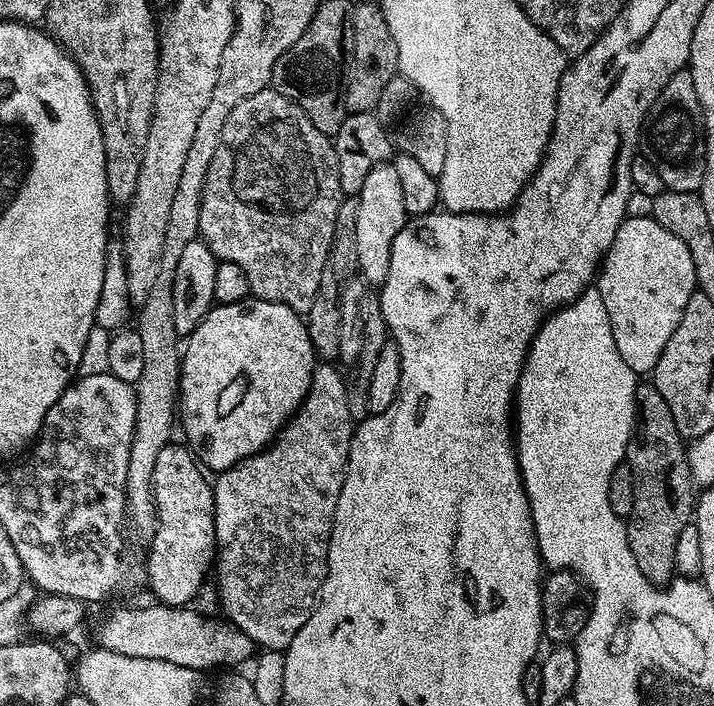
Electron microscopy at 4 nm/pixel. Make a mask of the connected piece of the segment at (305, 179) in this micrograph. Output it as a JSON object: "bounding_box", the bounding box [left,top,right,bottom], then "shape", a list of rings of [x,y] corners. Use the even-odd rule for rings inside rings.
{"bounding_box":[198,87,342,314],"shape":[[[271,87],[262,89],[258,94],[238,102],[234,110],[230,110],[230,118],[226,118],[226,126],[222,126],[222,138],[218,142],[218,150],[214,150],[214,162],[210,162],[210,170],[206,174],[206,182],[202,190],[202,206],[198,214],[199,239],[216,256],[217,261],[234,262],[234,266],[242,266],[246,273],[246,282],[250,282],[250,293],[255,299],[274,302],[282,306],[290,306],[290,310],[306,314],[314,306],[314,298],[318,294],[318,286],[322,282],[322,266],[326,266],[328,251],[336,233],[336,219],[342,193],[340,179],[336,169],[336,150],[333,141],[306,118],[302,109],[290,98],[278,94]]]}

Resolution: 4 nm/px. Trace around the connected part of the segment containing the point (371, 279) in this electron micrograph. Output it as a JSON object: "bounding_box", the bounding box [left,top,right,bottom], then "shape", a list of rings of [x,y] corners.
{"bounding_box":[355,163,409,286],"shape":[[[395,163],[380,164],[370,170],[370,174],[366,174],[366,182],[362,182],[362,190],[355,197],[355,202],[356,267],[359,275],[369,285],[380,286],[390,270],[390,250],[394,246],[394,238],[398,238],[398,230],[402,230],[402,226],[409,219],[406,206],[402,202],[402,185],[398,183]]]}

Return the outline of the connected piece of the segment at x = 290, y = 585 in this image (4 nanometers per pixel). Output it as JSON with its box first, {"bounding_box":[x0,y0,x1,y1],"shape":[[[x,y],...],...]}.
{"bounding_box":[212,363,354,650],"shape":[[[317,363],[306,398],[285,422],[276,439],[261,452],[255,452],[219,473],[212,484],[218,549],[214,576],[216,572],[223,615],[253,638],[276,636],[275,647],[280,650],[287,649],[294,634],[302,630],[320,598],[320,587],[328,573],[328,543],[332,537],[334,510],[348,473],[348,455],[354,431],[352,411],[348,405],[349,385],[346,380],[344,384],[343,374],[332,364],[335,363]]]}

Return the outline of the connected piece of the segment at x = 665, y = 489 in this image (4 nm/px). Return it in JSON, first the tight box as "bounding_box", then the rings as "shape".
{"bounding_box":[626,382,698,586],"shape":[[[650,382],[636,385],[636,426],[628,444],[626,462],[630,466],[634,482],[634,506],[626,518],[630,550],[644,577],[651,584],[664,586],[677,575],[674,550],[678,547],[678,534],[682,534],[684,527],[693,523],[698,496],[695,491],[692,493],[694,481],[692,468],[688,465],[686,441],[680,434],[680,427],[674,422],[674,414],[670,414],[670,406],[666,406],[666,398],[662,398],[662,394],[658,394]]]}

